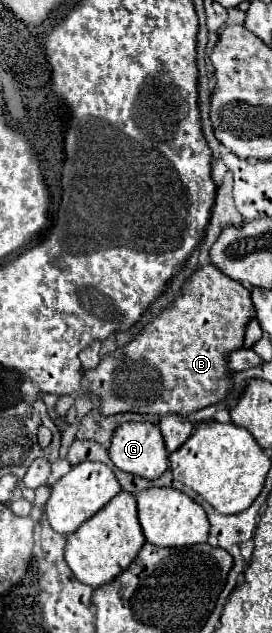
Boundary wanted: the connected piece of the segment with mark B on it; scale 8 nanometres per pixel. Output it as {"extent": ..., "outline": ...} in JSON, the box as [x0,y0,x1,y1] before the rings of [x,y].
{"extent":[83,265,253,415],"outline":[[[205,265],[203,269],[195,271],[191,281],[183,289],[183,295],[175,299],[171,309],[155,317],[131,343],[127,343],[121,349],[115,349],[105,359],[101,359],[97,369],[83,373],[91,381],[89,393],[101,397],[101,413],[113,415],[133,411],[157,415],[187,415],[191,411],[223,401],[231,389],[225,357],[229,351],[241,347],[245,325],[253,317],[251,309],[251,293],[249,289],[241,287],[239,281],[231,281],[227,275],[215,269],[215,265]]]}

